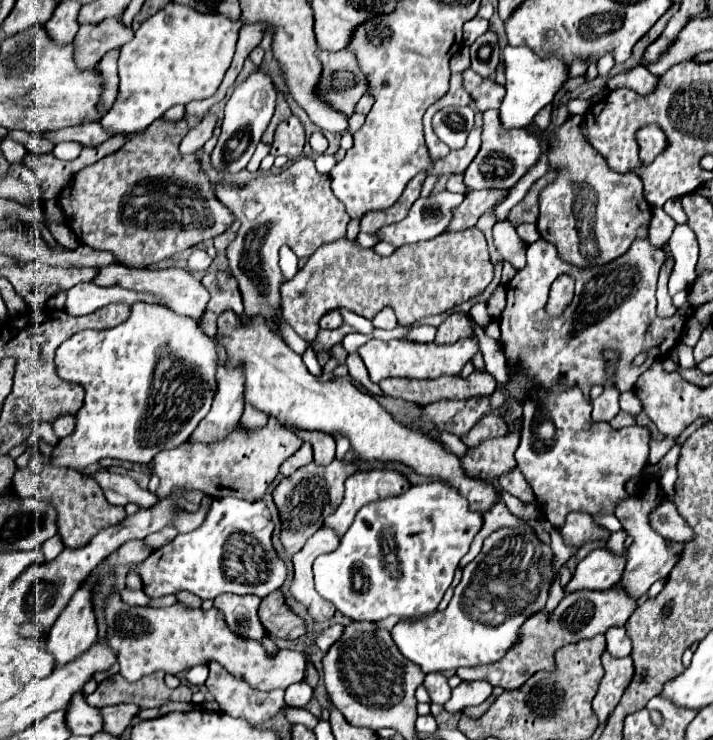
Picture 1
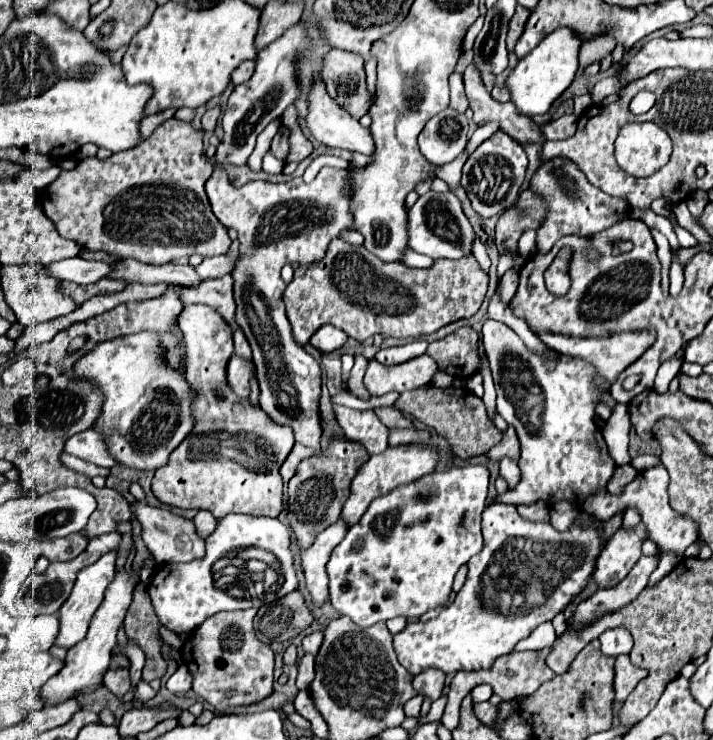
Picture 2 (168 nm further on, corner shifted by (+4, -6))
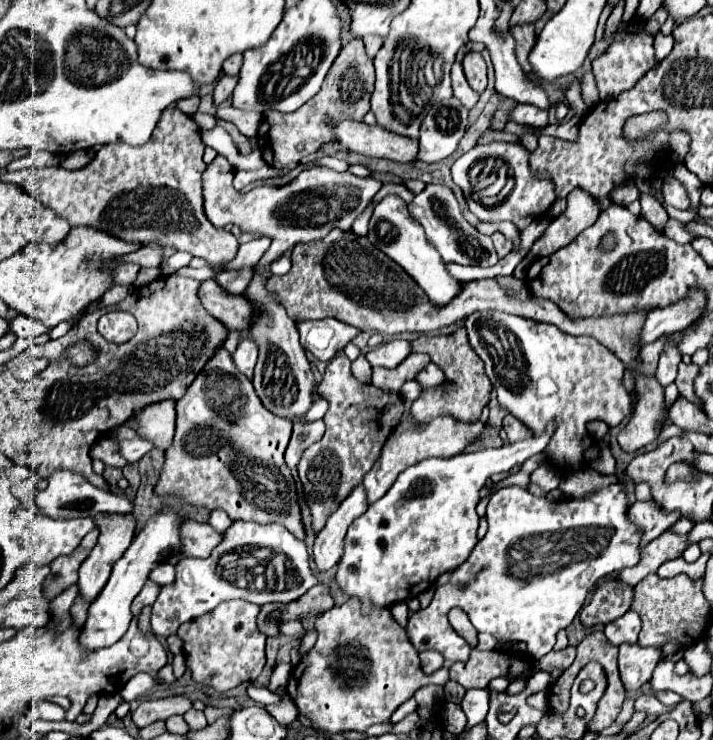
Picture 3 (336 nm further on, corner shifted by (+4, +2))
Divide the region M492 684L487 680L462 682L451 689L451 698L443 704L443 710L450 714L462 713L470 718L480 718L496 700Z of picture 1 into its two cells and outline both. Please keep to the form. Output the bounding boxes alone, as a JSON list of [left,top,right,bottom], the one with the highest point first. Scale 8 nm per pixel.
[[443,680,492,714],[462,694,496,720]]

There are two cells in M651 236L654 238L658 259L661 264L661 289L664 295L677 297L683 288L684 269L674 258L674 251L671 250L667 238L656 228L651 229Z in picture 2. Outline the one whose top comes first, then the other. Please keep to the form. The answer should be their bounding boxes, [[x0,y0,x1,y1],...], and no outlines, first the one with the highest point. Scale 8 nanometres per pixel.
[[651,228,674,295],[669,259,684,297]]

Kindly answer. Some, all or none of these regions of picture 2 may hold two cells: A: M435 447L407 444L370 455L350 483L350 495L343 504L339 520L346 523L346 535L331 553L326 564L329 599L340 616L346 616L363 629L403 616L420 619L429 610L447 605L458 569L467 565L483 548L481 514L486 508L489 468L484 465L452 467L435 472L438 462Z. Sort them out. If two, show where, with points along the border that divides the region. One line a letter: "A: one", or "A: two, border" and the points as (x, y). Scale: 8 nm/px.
A: two, border (434, 471), (379, 495), (367, 506), (358, 521), (347, 529)

